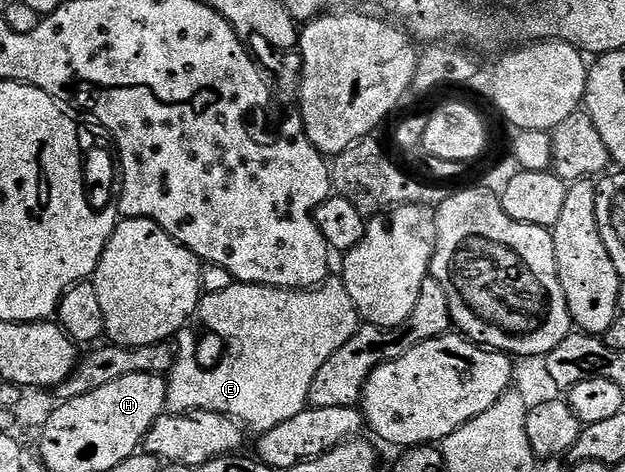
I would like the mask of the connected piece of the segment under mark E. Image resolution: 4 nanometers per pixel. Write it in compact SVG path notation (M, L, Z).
M330 277L318 287L307 291L289 291L285 287L264 287L258 283L234 282L223 293L202 294L196 318L225 346L225 356L210 371L204 371L197 360L197 343L193 339L178 338L175 343L173 369L167 376L169 392L166 408L174 415L188 415L190 411L214 411L236 419L254 432L275 429L283 421L291 421L309 407L311 381L331 357L347 341L351 341L359 326L355 301L351 301L340 278Z

